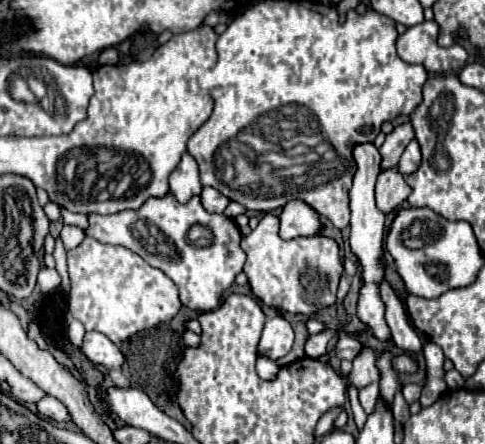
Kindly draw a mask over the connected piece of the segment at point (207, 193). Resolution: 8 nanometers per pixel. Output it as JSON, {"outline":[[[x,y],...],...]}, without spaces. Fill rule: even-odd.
{"outline":[[[205,186],[203,192],[201,192],[201,202],[203,202],[203,208],[207,212],[223,212],[229,204],[229,198],[223,196],[219,190],[215,190],[211,186]]]}

